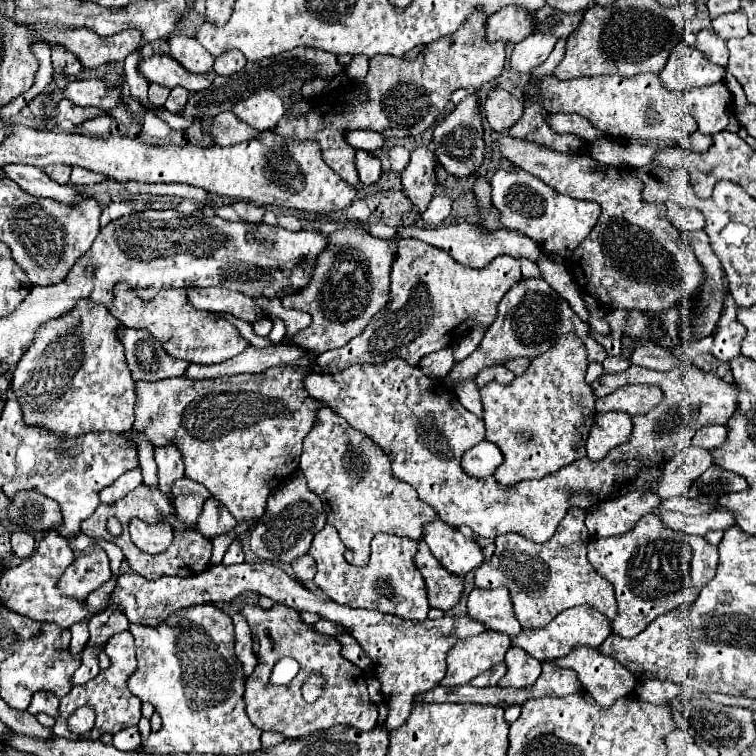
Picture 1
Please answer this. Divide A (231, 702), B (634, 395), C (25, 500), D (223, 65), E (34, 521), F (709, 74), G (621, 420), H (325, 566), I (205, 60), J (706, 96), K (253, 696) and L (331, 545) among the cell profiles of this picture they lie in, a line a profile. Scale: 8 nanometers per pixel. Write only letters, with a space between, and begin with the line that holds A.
A
B
C E
D
F
G
H L
I
J
K

